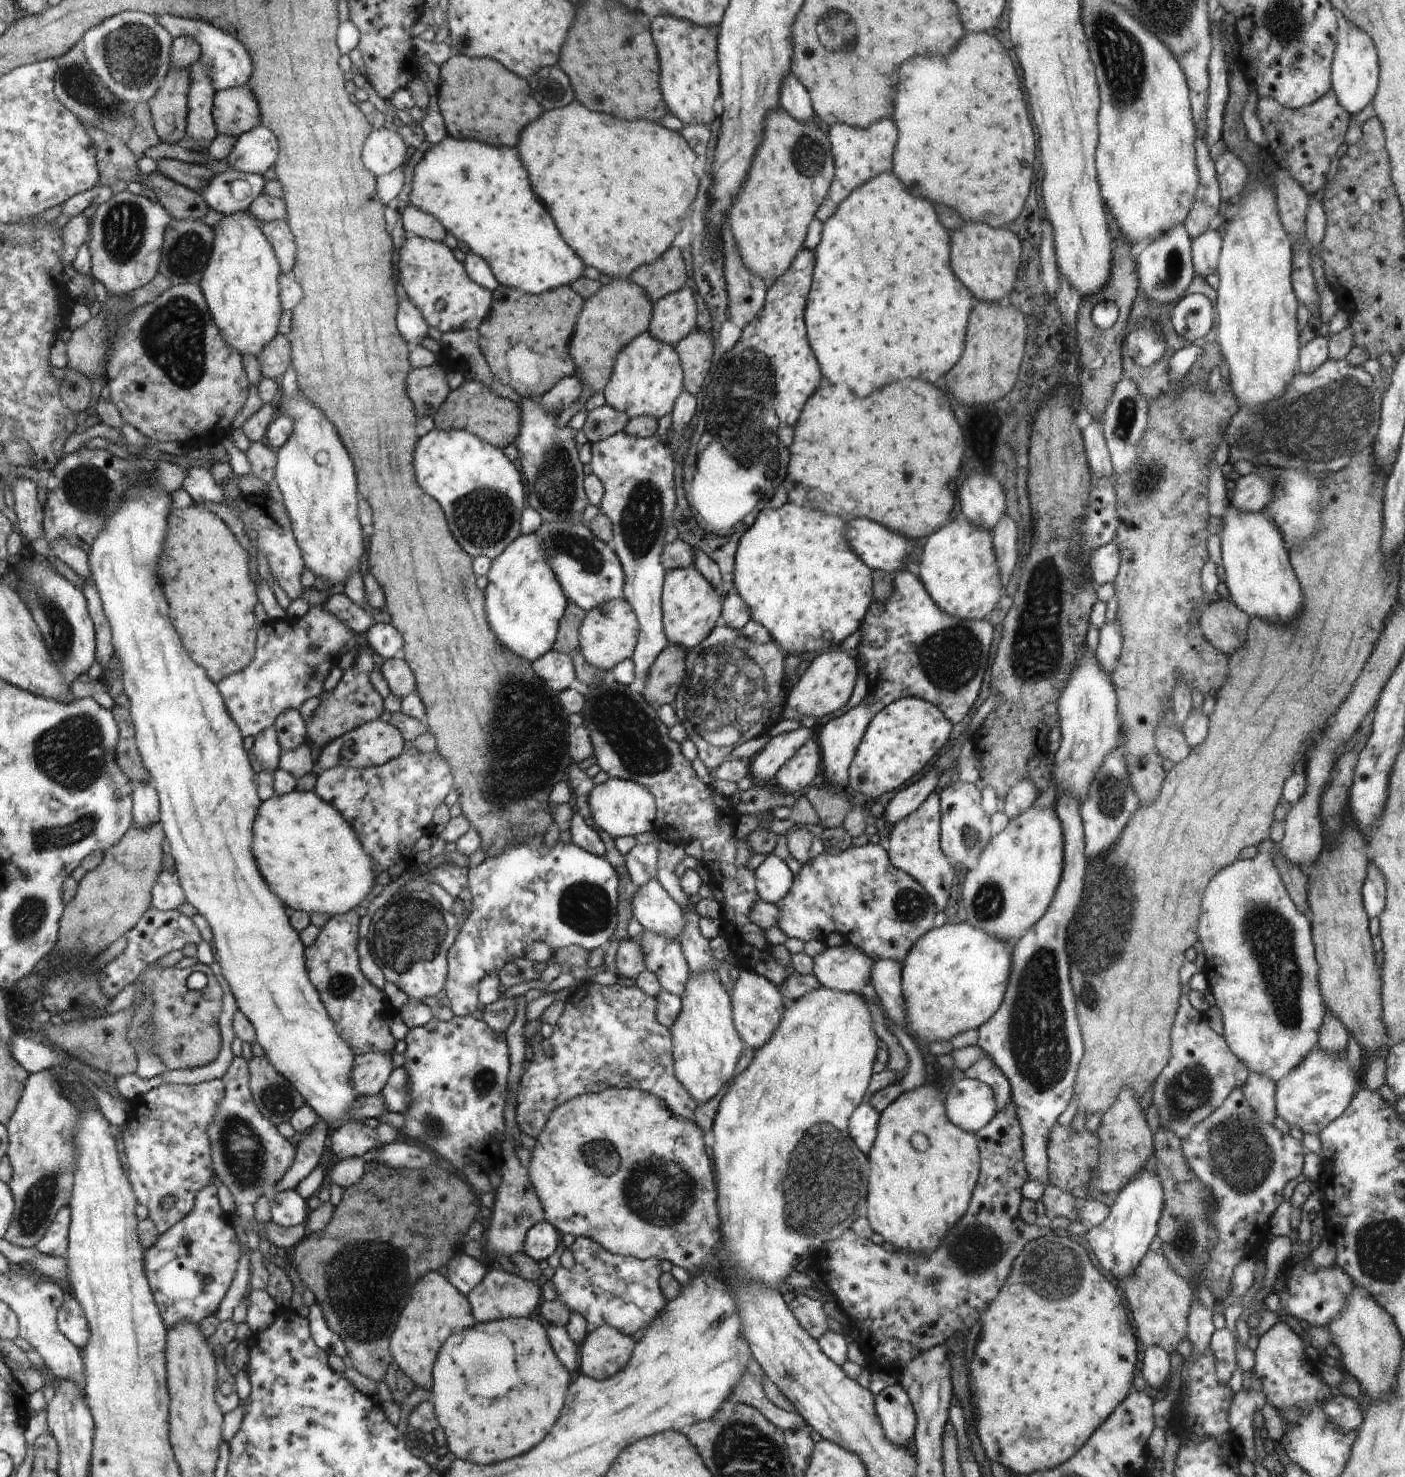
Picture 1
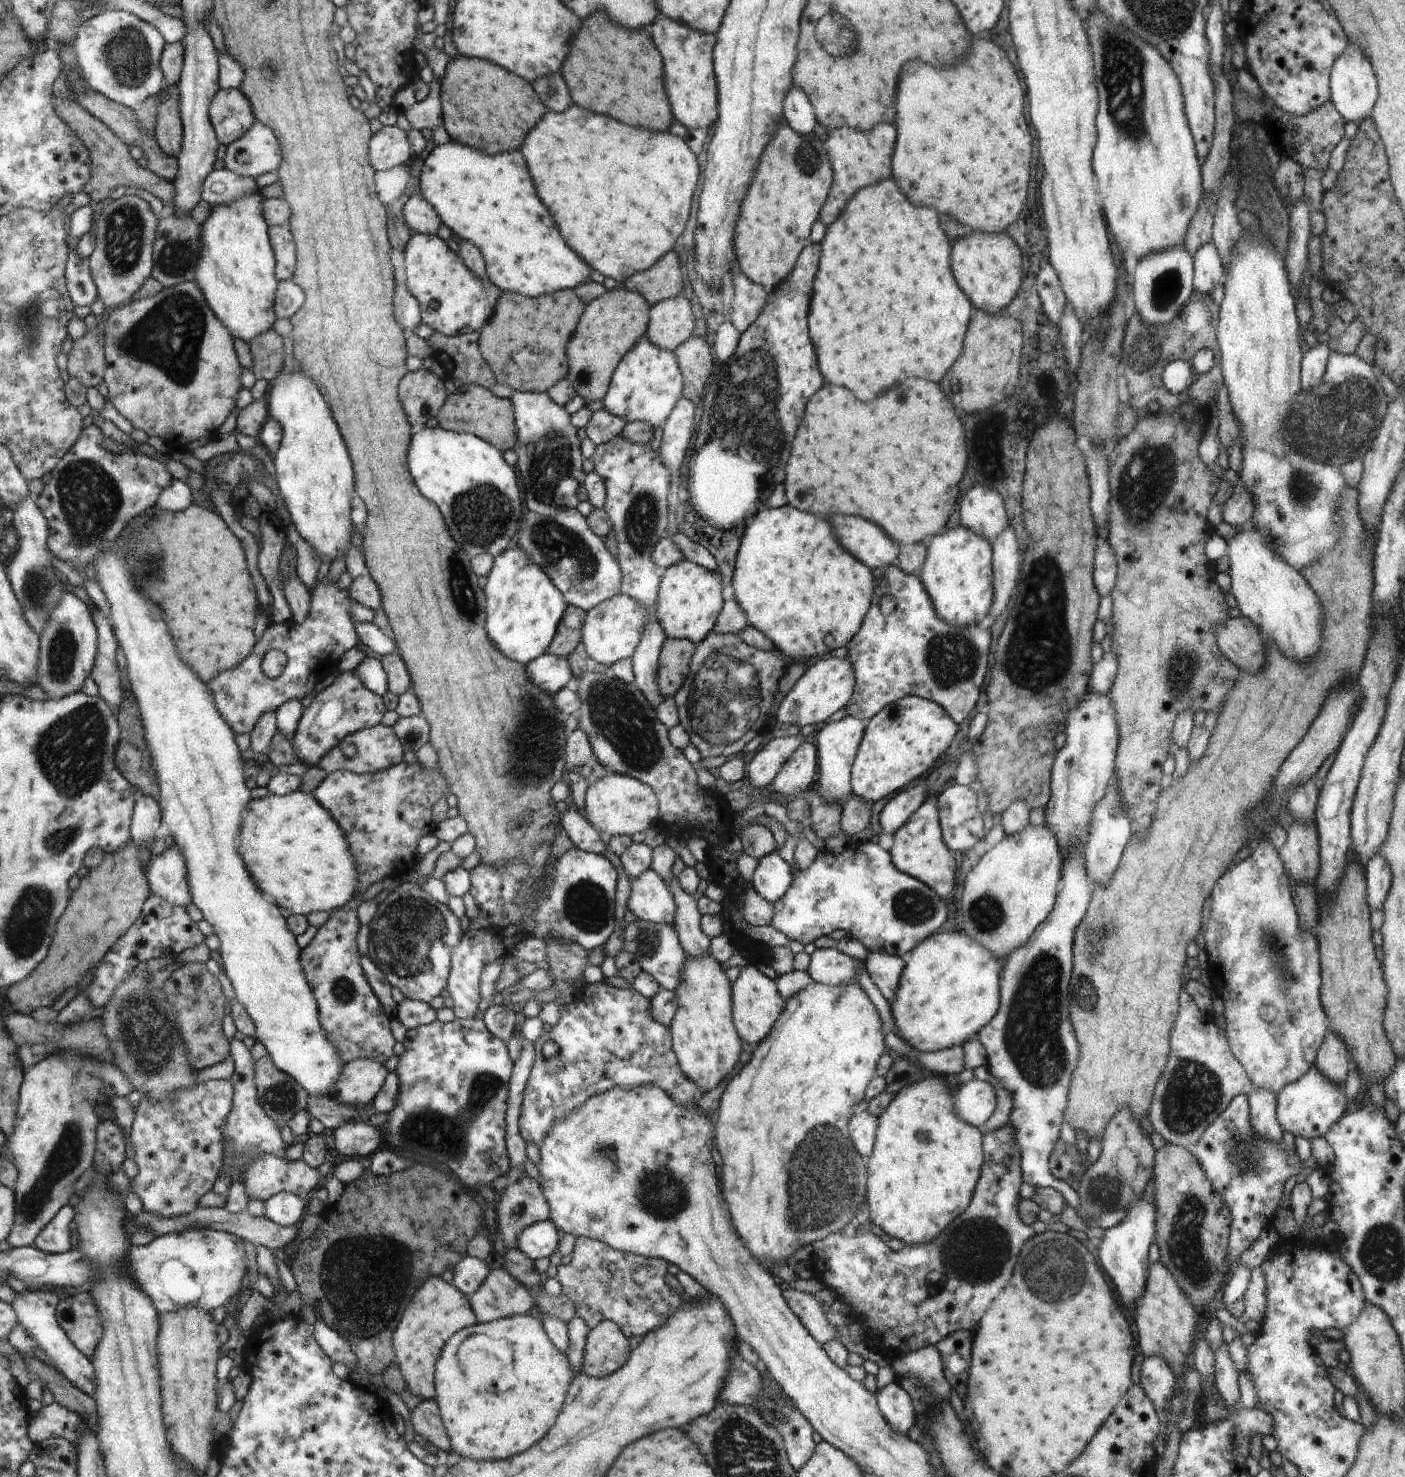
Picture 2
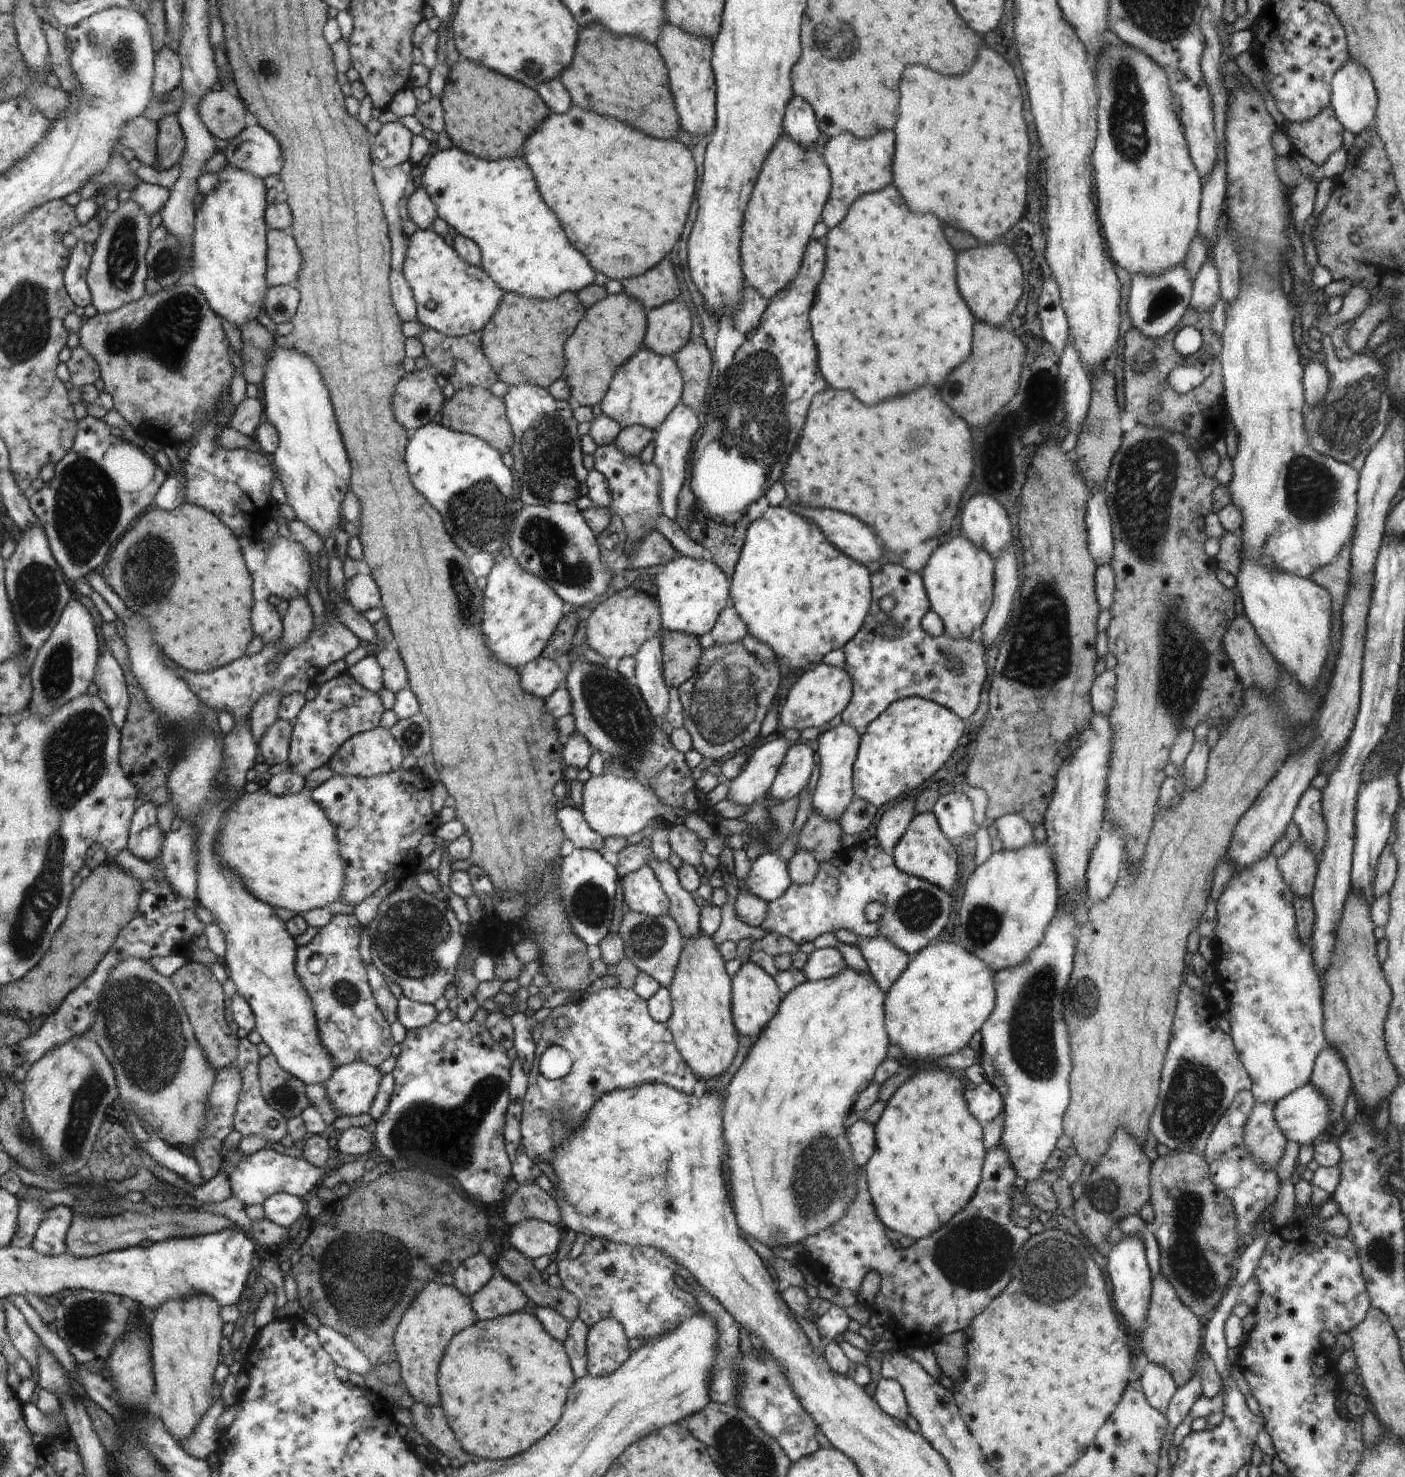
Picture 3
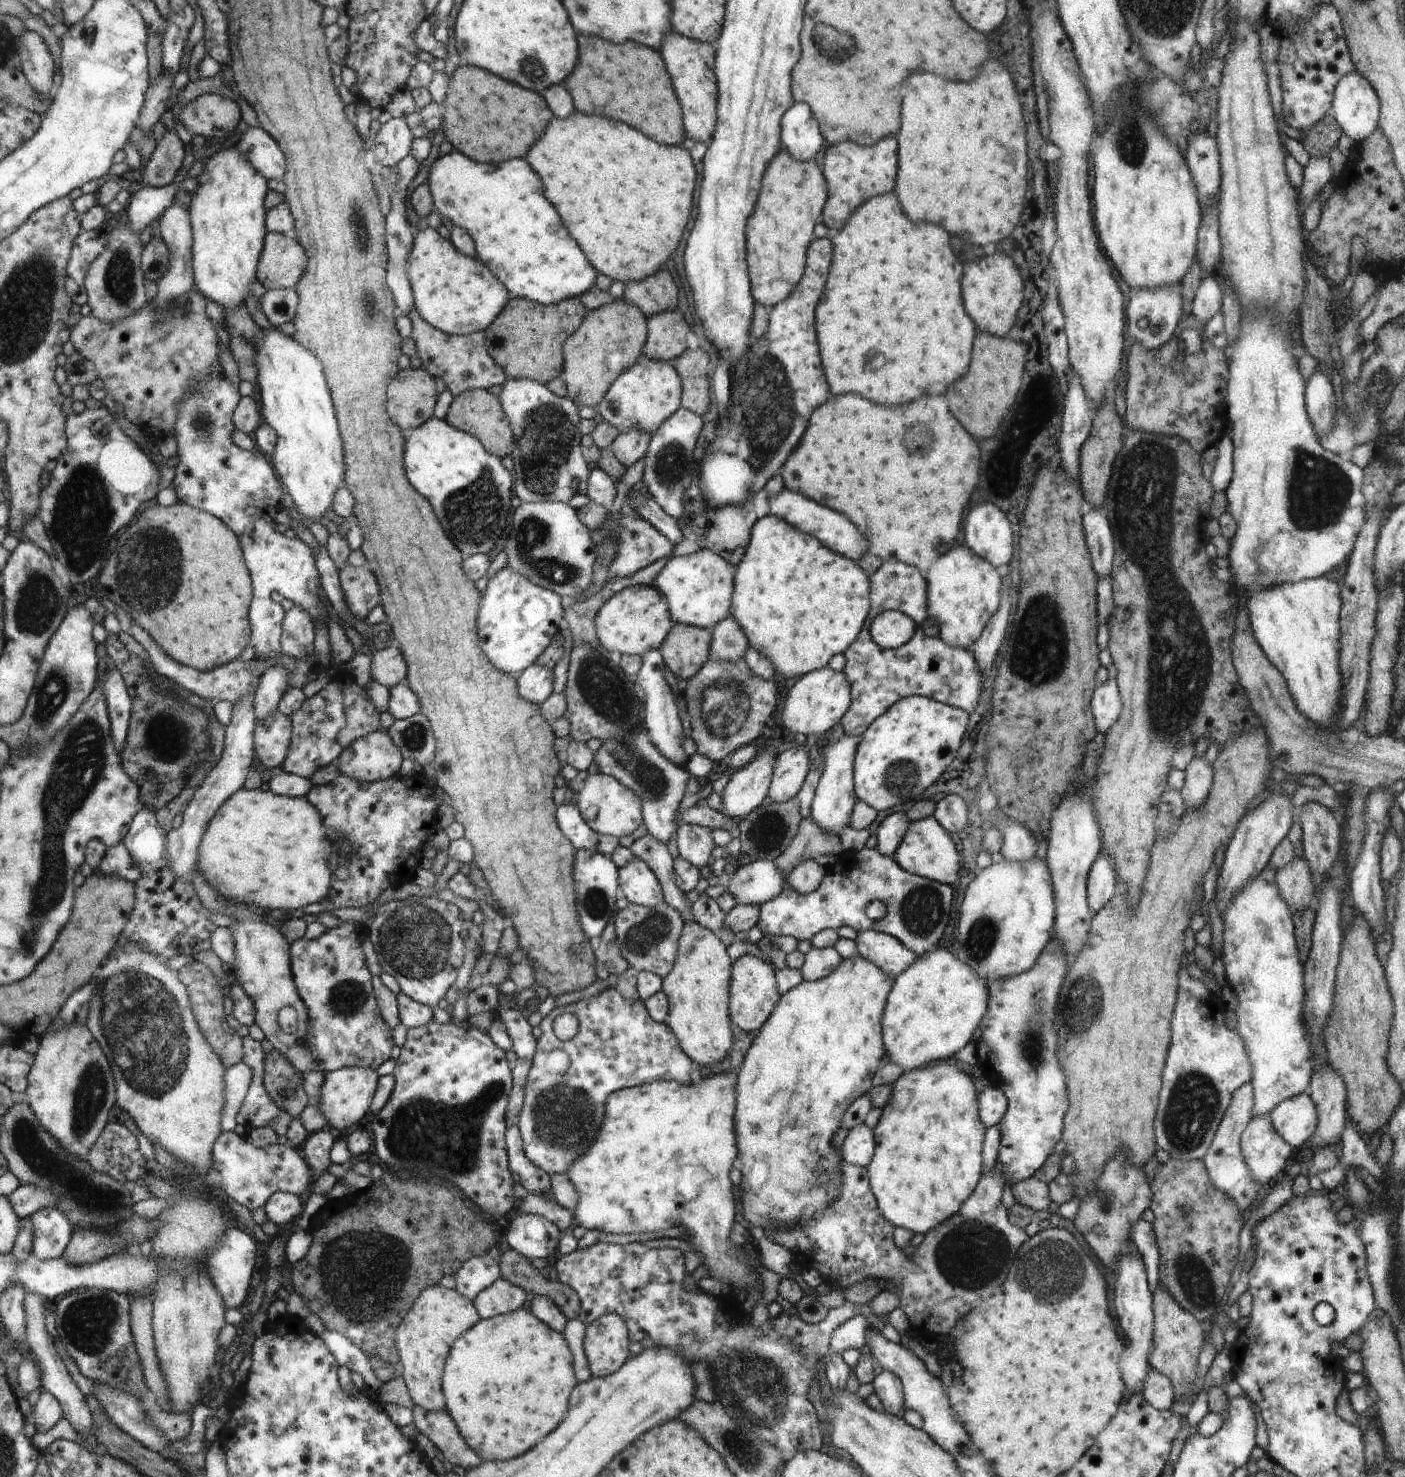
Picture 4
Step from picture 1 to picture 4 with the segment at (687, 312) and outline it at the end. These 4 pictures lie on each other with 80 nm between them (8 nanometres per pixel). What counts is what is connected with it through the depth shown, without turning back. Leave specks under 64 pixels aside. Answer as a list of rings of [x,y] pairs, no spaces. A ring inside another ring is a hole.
[[[664,310],[664,313],[652,314],[648,316],[648,341],[644,346],[644,356],[655,360],[666,360],[674,363],[677,357],[681,357],[686,352],[686,334],[688,326],[684,318],[678,312]]]

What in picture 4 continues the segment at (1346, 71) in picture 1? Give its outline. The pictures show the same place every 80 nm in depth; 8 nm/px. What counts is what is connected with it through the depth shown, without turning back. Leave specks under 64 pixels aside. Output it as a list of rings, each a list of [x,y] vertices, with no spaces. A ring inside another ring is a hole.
[[[1355,71],[1338,80],[1327,114],[1334,117],[1346,136],[1358,143],[1378,128],[1379,109],[1374,88]]]

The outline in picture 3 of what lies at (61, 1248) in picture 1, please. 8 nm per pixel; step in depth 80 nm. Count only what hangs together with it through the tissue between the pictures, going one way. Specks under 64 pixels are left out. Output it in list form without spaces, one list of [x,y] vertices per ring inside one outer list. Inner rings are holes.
[[[58,1206],[48,1212],[48,1218],[36,1234],[35,1245],[42,1254],[47,1256],[61,1256],[68,1251],[68,1232],[76,1213],[70,1206]]]

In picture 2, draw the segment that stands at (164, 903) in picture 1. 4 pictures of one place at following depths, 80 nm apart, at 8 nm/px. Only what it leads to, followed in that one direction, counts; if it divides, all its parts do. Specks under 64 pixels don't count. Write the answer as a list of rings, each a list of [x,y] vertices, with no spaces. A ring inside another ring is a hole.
[[[176,840],[162,855],[154,856],[148,866],[148,878],[154,894],[166,898],[170,906],[185,907],[195,903],[188,882],[188,862]]]

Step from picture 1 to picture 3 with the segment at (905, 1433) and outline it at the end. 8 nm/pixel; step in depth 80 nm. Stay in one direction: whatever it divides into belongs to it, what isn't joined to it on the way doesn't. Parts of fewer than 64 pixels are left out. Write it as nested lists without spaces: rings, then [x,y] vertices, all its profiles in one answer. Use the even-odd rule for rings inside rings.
[[[882,1378],[876,1384],[876,1392],[874,1392],[873,1398],[886,1414],[906,1423],[908,1416],[910,1416],[908,1402],[902,1386],[896,1380]]]

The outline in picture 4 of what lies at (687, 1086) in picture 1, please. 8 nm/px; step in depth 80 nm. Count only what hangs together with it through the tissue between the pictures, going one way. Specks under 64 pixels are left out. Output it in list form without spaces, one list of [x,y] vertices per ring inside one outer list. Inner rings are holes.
[[[696,920],[688,922],[684,938],[680,938],[680,958],[676,958],[676,970],[671,970],[663,980],[661,990],[670,1000],[670,1017],[665,1024],[675,1032],[684,1054],[691,1062],[699,1064],[703,1072],[711,1072],[732,1048],[732,1030],[728,1012],[732,960],[718,936],[702,927]]]

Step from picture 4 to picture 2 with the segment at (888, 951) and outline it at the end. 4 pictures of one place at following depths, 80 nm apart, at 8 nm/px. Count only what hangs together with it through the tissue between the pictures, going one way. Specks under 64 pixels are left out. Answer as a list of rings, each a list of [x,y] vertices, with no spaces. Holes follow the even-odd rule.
[[[867,950],[865,968],[882,997],[892,1004],[904,971],[905,957],[890,956],[880,950]]]

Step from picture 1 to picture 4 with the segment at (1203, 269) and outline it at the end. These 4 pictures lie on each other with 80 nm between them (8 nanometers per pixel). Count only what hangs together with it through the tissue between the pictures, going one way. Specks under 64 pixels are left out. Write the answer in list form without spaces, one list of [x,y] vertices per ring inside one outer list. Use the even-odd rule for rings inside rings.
[[[1210,276],[1199,282],[1191,304],[1191,314],[1197,319],[1198,325],[1205,327],[1210,319],[1221,311],[1223,299],[1221,287],[1218,276]]]

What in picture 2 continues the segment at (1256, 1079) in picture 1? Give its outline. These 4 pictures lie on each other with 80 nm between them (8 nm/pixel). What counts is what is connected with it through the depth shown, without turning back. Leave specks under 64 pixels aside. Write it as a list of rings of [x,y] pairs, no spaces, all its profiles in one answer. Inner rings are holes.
[[[1256,1088],[1246,1095],[1249,1104],[1250,1124],[1260,1138],[1268,1142],[1283,1140],[1283,1131],[1277,1120],[1277,1096],[1270,1090]]]

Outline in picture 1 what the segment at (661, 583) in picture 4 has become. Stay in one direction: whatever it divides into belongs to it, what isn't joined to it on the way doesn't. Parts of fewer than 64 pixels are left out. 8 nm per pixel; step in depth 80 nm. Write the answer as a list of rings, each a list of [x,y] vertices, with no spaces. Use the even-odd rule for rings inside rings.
[[[694,566],[668,570],[663,593],[663,627],[669,644],[687,651],[697,647],[713,632],[722,614],[722,595]]]

